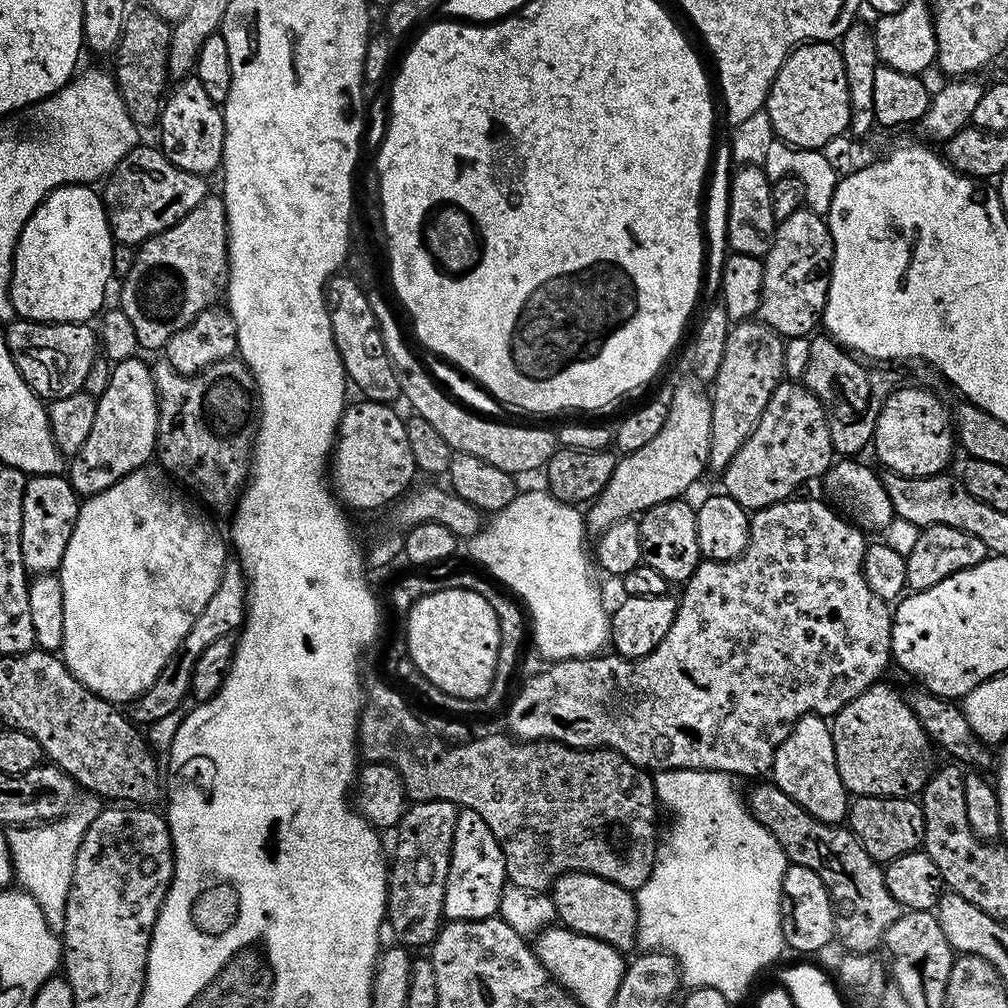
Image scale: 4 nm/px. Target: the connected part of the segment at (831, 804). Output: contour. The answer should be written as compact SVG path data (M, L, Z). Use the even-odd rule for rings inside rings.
M803 716L791 725L784 743L776 752L776 761L772 764L772 772L776 776L775 787L782 789L795 804L799 804L820 823L843 825L844 819L847 821L850 816L850 800L848 804L848 792L840 777L843 776L842 770L836 764L832 729L827 719L824 721L820 716Z

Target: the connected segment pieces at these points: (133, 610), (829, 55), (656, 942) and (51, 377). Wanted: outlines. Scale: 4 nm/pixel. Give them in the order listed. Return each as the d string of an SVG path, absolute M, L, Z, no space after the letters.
M133 474L127 480L115 484L109 492L101 492L93 496L83 505L78 521L78 531L74 537L74 546L66 550L64 561L59 570L60 587L64 589L64 660L69 672L89 689L97 699L105 700L113 706L128 704L139 696L147 697L161 683L164 671L169 671L168 663L175 661L181 655L185 647L188 635L194 629L199 616L210 600L214 598L215 592L220 588L223 580L224 570L230 561L228 548L183 504L172 496L164 496L164 492L152 480L147 480L144 474Z
M813 42L811 44L802 44L795 52L788 58L784 69L780 71L780 76L776 79L776 88L778 89L778 96L780 92L780 101L776 104L776 109L771 109L770 115L772 124L775 128L775 135L779 137L783 143L787 144L789 148L803 150L806 152L818 152L827 149L827 144L832 144L839 138L843 132L847 133L852 126L853 108L851 106L850 85L847 81L846 62L843 60L841 49L832 42Z
M668 770L657 775L654 780L656 786L656 798L661 805L668 807L668 812L672 815L672 833L668 836L669 856L659 861L652 870L652 876L642 886L636 896L636 910L640 919L640 929L636 932L636 942L639 947L648 954L669 955L677 963L680 969L681 985L687 990L712 989L718 991L725 997L729 1005L736 1005L742 1001L746 992L753 984L754 980L763 974L783 952L787 951L784 932L784 873L790 867L787 852L779 842L776 835L771 832L765 824L761 824L751 811L746 807L746 800L740 797L740 792L736 789L737 781L732 778L725 778L720 774L701 774L696 770Z
M23 318L7 325L8 348L22 378L45 402L81 395L96 364L96 336L79 324L37 324Z

